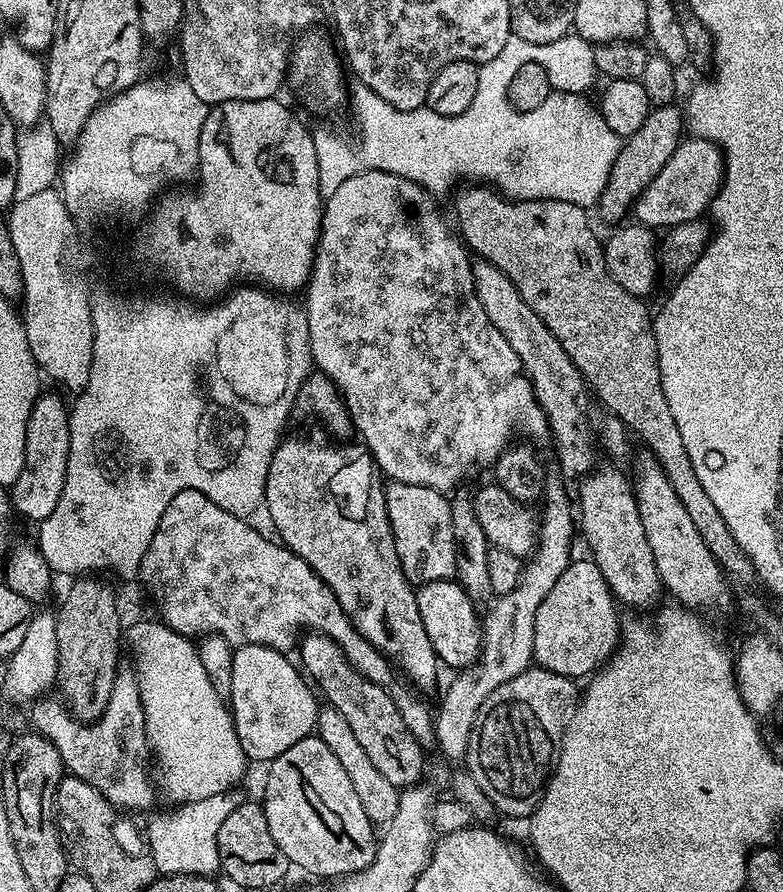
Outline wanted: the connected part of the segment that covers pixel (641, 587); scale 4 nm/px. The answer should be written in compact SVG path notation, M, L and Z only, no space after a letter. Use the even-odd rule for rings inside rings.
M599 468L579 481L579 531L582 536L584 532L584 540L592 551L589 552L591 559L602 570L617 601L632 608L648 608L659 598L662 585L650 542L646 542L642 514L638 514L633 481L629 477L627 480L616 468Z

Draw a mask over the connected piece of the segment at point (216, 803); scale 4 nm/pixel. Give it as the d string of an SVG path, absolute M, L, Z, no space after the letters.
M239 791L214 794L214 798L202 798L202 802L190 802L173 807L173 812L165 816L156 816L146 828L146 848L150 853L156 871L160 874L179 874L181 876L198 876L212 874L220 867L218 858L218 830L222 822L242 802Z

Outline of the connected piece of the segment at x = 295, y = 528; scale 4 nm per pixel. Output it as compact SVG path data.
M323 431L320 432L312 432L309 436L292 436L289 440L288 437L281 439L280 443L276 445L276 449L272 452L270 470L266 470L263 507L266 512L268 508L268 516L272 519L273 526L276 527L277 534L275 533L275 535L278 537L279 543L290 549L294 554L298 554L298 558L302 558L302 562L309 564L318 574L318 578L322 578L322 582L326 582L326 586L330 586L334 598L338 598L342 610L348 615L356 631L365 640L368 640L377 651L383 653L397 669L400 667L418 687L432 688L436 684L436 675L442 670L442 663L439 657L436 656L430 638L426 635L426 626L422 626L422 614L418 614L416 588L408 581L406 574L400 568L398 550L394 546L394 534L390 526L390 518L388 517L388 493L386 491L385 477L382 475L378 465L376 465L376 460L368 453L368 449L364 447L363 443L333 442Z

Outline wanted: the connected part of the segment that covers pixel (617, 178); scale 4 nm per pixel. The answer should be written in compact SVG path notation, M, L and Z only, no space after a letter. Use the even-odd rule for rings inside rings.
M675 103L653 107L648 113L646 122L642 122L642 126L638 126L638 130L634 130L634 134L621 143L620 153L614 162L610 178L594 205L595 211L600 211L601 218L606 223L612 224L611 226L619 225L625 219L623 216L629 215L638 197L646 186L654 181L655 175L670 160L675 148L682 141L686 132L686 120L681 109L679 112L676 107Z

